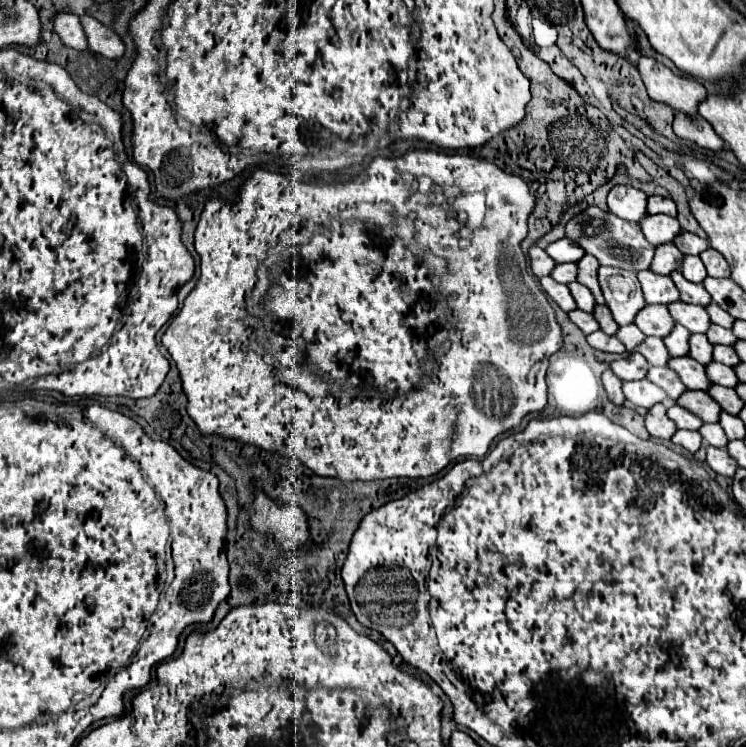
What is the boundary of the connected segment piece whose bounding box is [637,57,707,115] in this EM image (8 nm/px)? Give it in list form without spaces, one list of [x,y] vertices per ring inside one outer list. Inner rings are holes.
[[[641,57],[637,69],[643,77],[649,97],[669,105],[677,113],[697,115],[699,103],[707,99],[707,91],[701,81],[693,77],[679,77],[651,57]]]

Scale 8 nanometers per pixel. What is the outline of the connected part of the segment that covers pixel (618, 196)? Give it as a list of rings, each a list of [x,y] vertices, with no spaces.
[[[615,185],[607,195],[607,205],[613,215],[627,221],[639,221],[647,215],[647,195],[631,185]]]

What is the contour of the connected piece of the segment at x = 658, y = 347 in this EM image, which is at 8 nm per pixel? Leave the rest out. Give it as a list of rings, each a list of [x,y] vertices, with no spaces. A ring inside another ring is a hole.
[[[647,337],[645,339],[645,343],[641,343],[635,351],[639,351],[645,359],[647,359],[647,363],[649,365],[665,365],[667,363],[667,359],[671,357],[669,355],[669,351],[665,351],[667,347],[663,345],[663,341],[661,339],[655,339],[655,337]]]

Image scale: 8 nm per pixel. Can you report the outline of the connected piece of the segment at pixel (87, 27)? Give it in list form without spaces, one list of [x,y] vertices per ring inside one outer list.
[[[81,15],[79,17],[85,37],[87,37],[87,45],[91,51],[101,53],[109,59],[117,59],[123,55],[125,45],[123,41],[113,33],[113,29],[105,27],[103,23],[99,23],[97,19],[91,19],[91,15]]]

